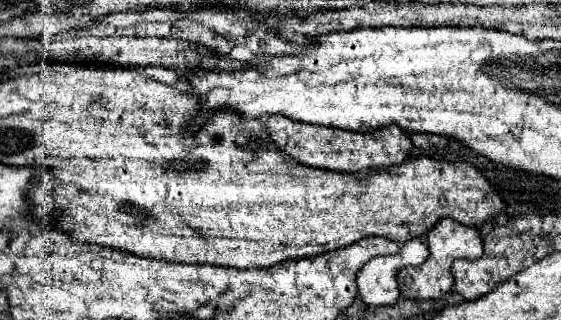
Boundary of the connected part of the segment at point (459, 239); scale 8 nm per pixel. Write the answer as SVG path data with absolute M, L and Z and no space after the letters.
M442 219L438 221L432 231L428 233L428 247L430 247L430 255L426 259L426 263L418 265L418 267L404 267L398 273L398 289L400 295L412 301L428 301L428 299L440 299L444 297L452 285L452 261L454 259L468 259L474 261L478 257L482 257L482 237L480 231L474 227L466 227L454 219Z

